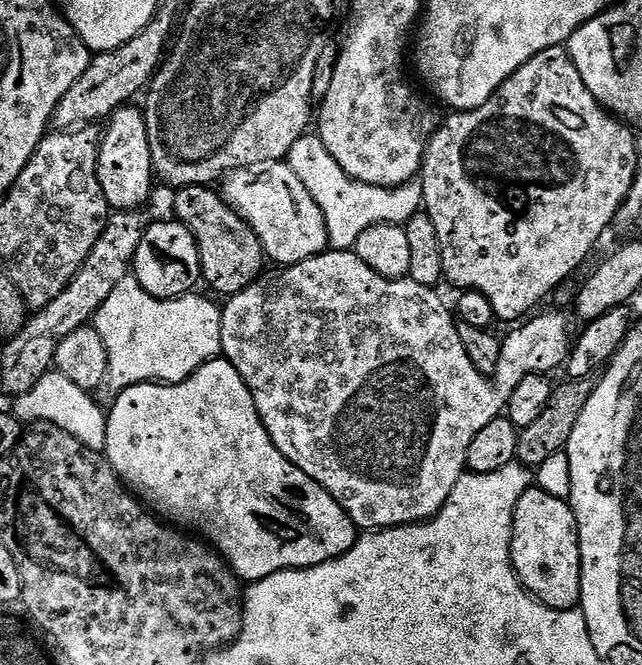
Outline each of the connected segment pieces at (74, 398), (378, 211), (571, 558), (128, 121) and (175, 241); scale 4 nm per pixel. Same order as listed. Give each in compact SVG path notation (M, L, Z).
M55 370L46 375L34 386L34 390L26 390L26 394L15 397L14 406L10 411L17 416L21 425L31 426L37 422L57 424L66 434L74 434L84 448L95 452L104 452L106 446L106 426L108 425L108 412L100 409L100 404L95 400L93 393L86 388L74 386L66 374Z
M305 134L294 142L288 155L287 164L298 178L302 178L302 186L310 190L310 198L318 202L318 210L322 210L322 218L326 218L328 243L336 250L355 249L358 234L362 230L370 230L375 224L405 225L411 216L422 208L422 189L419 183L409 182L396 188L383 188L366 182L358 182L350 178L334 162L330 150L320 141L319 135Z
M530 487L518 498L512 519L512 569L531 596L563 612L580 603L580 539L574 510L568 500L554 498L538 487Z
M125 106L112 113L100 137L100 153L98 154L98 182L102 186L102 194L106 194L109 209L117 212L134 212L145 207L144 203L152 196L152 159L150 158L150 138L146 134L146 122L143 111L136 106Z
M175 218L149 223L146 234L142 234L142 242L138 242L136 257L132 259L132 272L142 290L154 298L173 300L189 295L195 289L192 287L202 280L198 242L194 234Z

